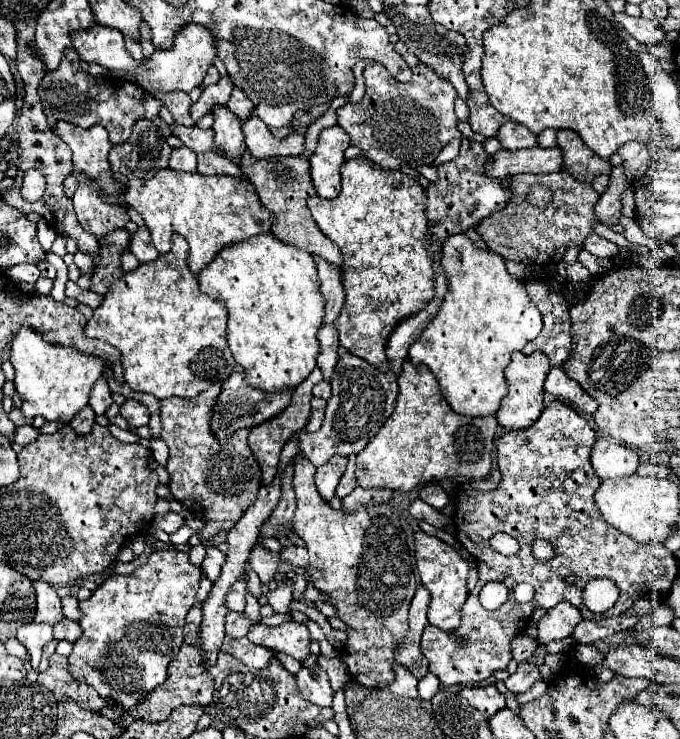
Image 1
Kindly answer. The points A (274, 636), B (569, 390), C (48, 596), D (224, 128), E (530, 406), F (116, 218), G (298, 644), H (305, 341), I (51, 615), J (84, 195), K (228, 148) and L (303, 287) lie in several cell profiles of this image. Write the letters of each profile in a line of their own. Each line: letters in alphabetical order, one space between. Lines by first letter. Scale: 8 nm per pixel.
A G
B
C I
D K
E
F J
H L

